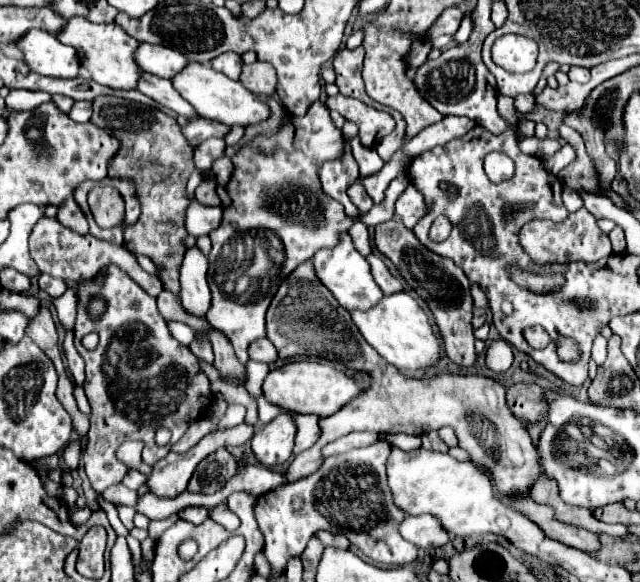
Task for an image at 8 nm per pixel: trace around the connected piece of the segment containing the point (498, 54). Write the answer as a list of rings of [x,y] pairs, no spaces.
[[[505,35],[493,45],[493,61],[513,73],[531,71],[536,65],[537,57],[537,43],[521,35]]]

